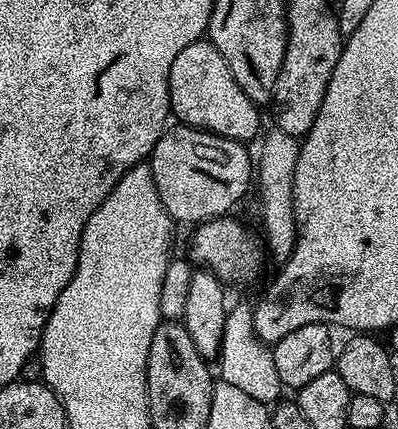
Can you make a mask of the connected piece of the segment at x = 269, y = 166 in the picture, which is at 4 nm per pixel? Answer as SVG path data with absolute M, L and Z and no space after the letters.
M277 130L263 135L262 149L256 152L256 192L262 198L262 228L266 231L264 244L278 262L284 262L292 254L298 237L296 214L294 213L294 175L300 140Z

